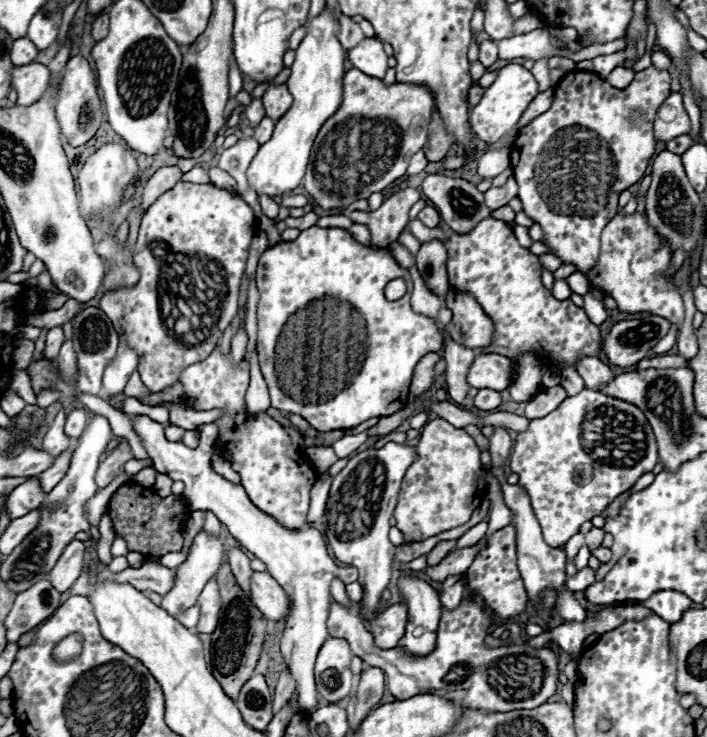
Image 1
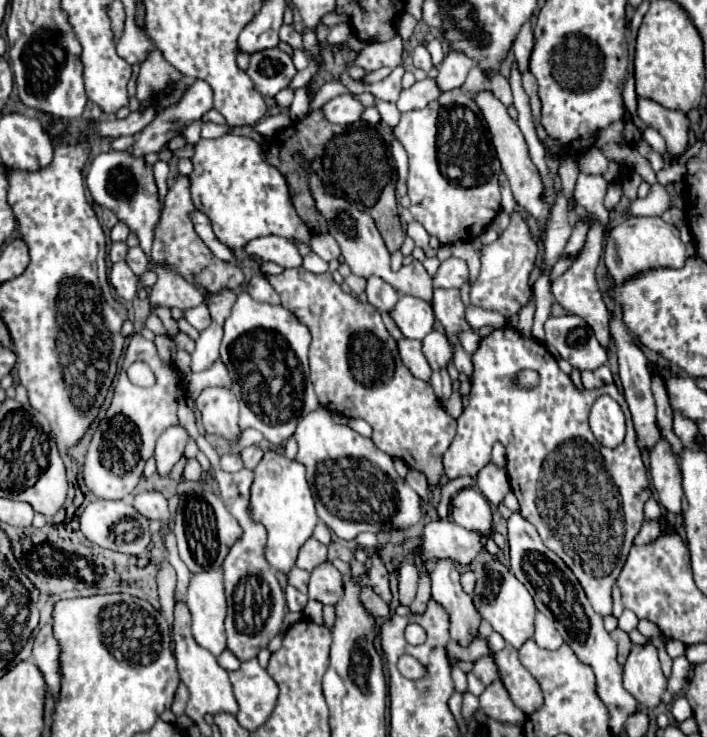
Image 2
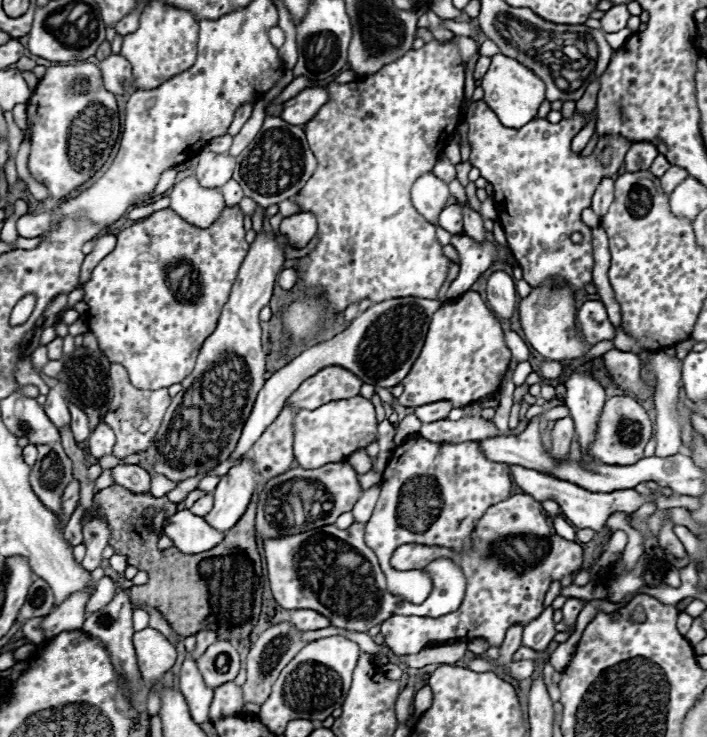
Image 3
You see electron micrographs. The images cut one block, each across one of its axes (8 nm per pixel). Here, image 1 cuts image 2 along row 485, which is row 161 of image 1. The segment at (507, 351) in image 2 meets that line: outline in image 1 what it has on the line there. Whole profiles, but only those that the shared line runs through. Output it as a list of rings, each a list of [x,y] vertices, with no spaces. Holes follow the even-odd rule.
[[[654,66],[636,72],[632,84],[624,90],[610,86],[596,72],[572,70],[556,86],[550,110],[518,130],[510,152],[510,164],[518,182],[522,208],[536,224],[540,224],[544,234],[542,244],[546,244],[564,264],[574,264],[576,272],[586,274],[596,266],[600,256],[600,234],[618,214],[618,194],[644,176],[656,148],[652,122],[668,96],[670,74]]]

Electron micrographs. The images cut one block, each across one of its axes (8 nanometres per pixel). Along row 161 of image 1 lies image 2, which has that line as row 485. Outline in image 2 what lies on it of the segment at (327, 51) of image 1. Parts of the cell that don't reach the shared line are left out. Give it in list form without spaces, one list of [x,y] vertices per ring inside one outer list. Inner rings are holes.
[[[270,448],[254,470],[250,510],[254,520],[262,522],[268,530],[266,560],[270,562],[272,568],[288,574],[296,562],[300,546],[312,536],[314,526],[318,522],[314,498],[306,482],[306,466]]]

